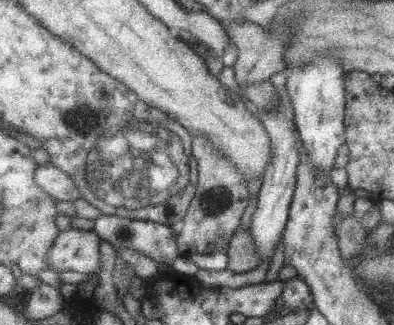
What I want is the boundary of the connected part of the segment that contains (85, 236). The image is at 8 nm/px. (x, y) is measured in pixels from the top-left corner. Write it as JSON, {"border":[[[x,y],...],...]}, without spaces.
{"border":[[[69,227],[57,233],[49,251],[50,270],[60,272],[79,272],[91,274],[99,272],[99,245],[96,234],[92,230]]]}

